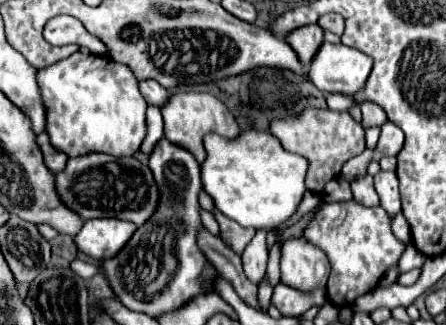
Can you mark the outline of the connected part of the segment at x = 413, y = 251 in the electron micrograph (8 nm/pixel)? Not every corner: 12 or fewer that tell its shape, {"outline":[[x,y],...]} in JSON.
{"outline":[[408,245],[400,257],[400,271],[420,269],[426,255]]}

